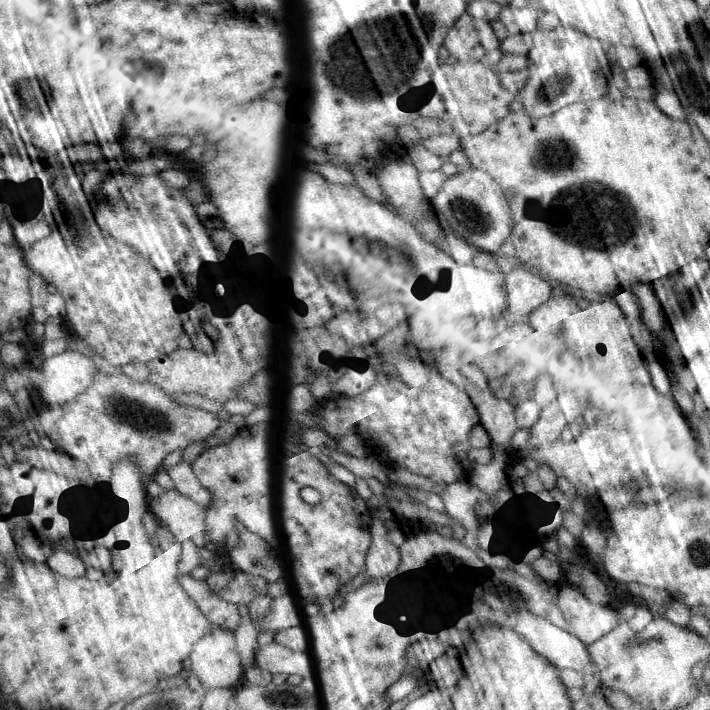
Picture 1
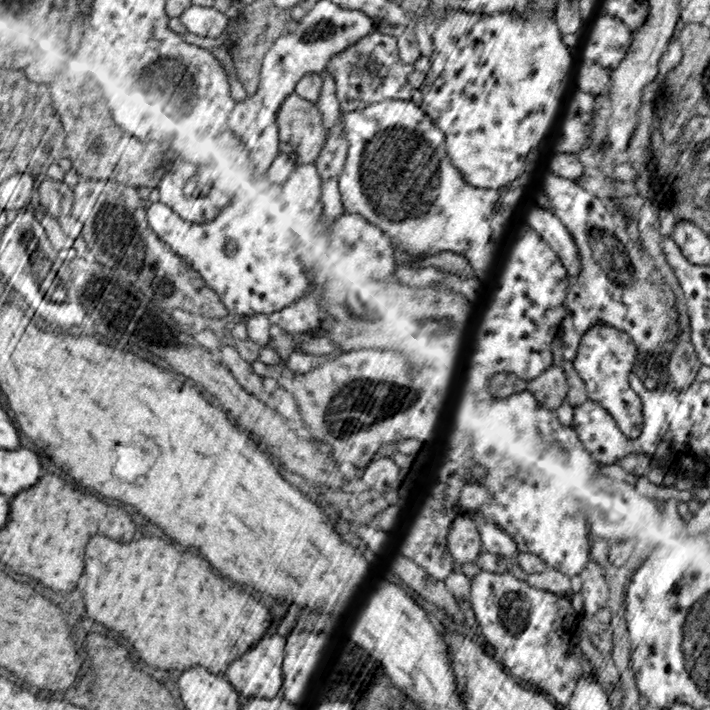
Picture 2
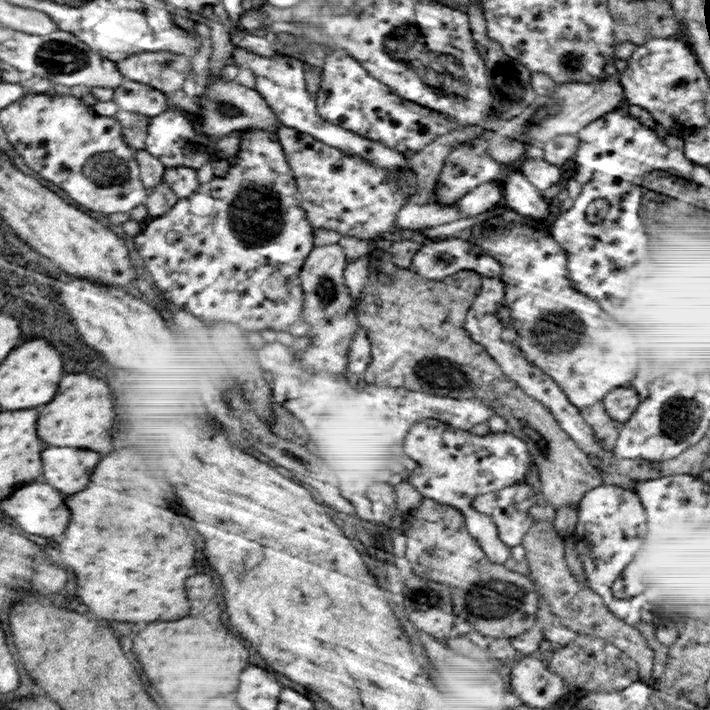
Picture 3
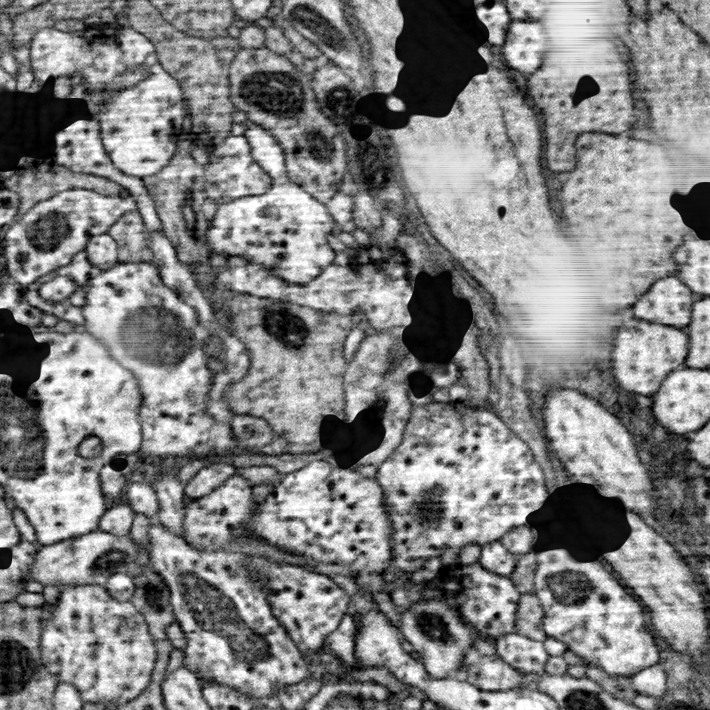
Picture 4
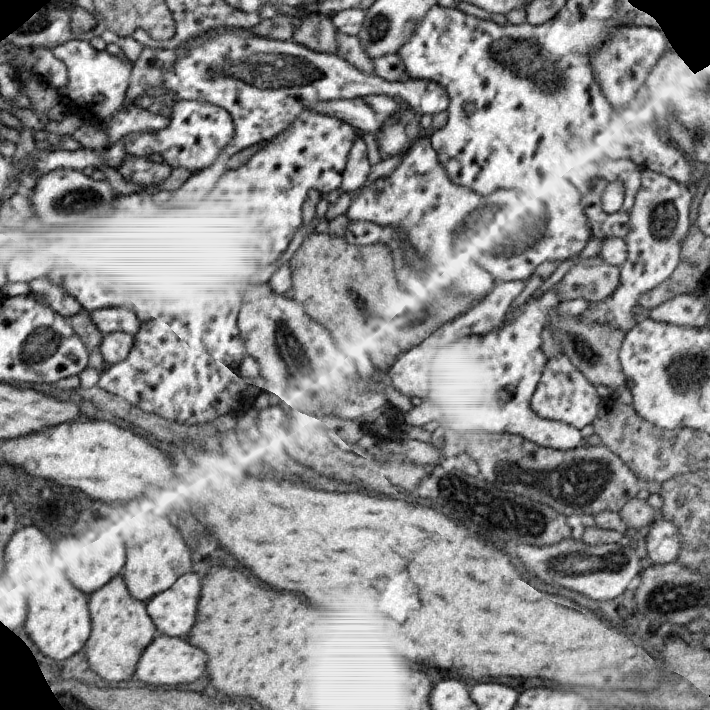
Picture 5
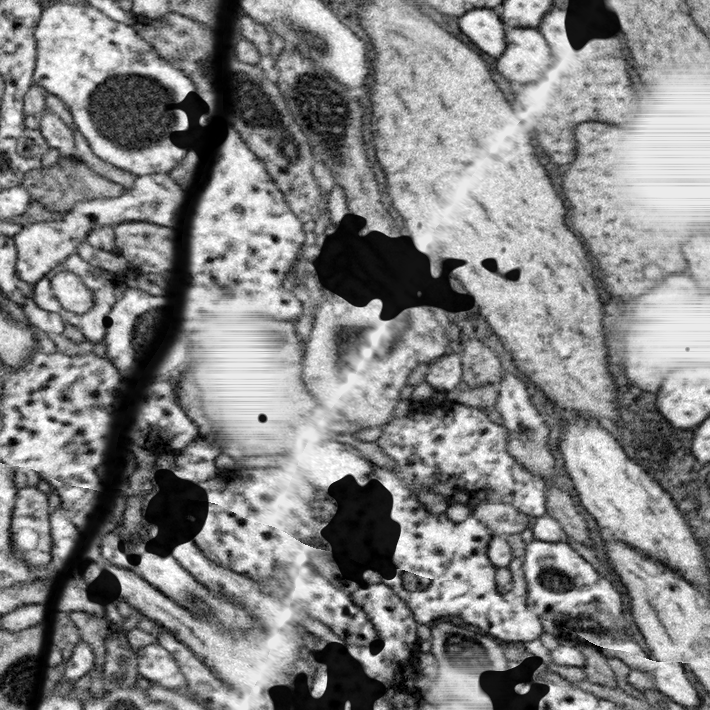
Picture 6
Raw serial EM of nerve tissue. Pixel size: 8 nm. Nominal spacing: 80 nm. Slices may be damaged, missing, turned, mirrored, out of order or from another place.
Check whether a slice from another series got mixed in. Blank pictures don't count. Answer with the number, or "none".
1

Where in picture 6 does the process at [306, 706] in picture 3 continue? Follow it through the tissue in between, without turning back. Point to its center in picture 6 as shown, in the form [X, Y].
[483, 27]

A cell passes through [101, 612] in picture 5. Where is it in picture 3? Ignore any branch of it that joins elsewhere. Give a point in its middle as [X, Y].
[12, 459]

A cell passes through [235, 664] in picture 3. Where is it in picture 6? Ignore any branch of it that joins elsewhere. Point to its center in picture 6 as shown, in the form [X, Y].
[575, 81]

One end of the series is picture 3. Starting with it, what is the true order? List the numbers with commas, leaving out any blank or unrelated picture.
3, 4, 5, 2, 6

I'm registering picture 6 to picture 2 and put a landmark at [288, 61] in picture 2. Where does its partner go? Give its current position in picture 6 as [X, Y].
[82, 219]

